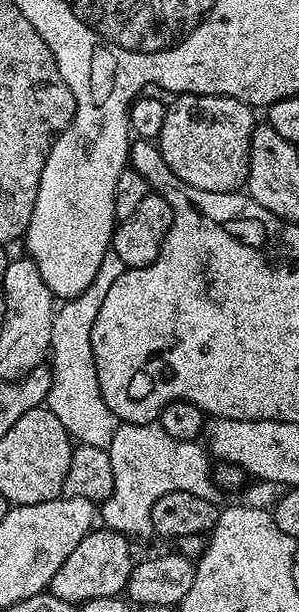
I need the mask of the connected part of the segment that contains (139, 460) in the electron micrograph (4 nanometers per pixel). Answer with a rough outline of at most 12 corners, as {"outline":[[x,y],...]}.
{"outline":[[158,422],[121,423],[105,529],[151,537],[168,492],[219,501],[211,455]]}

